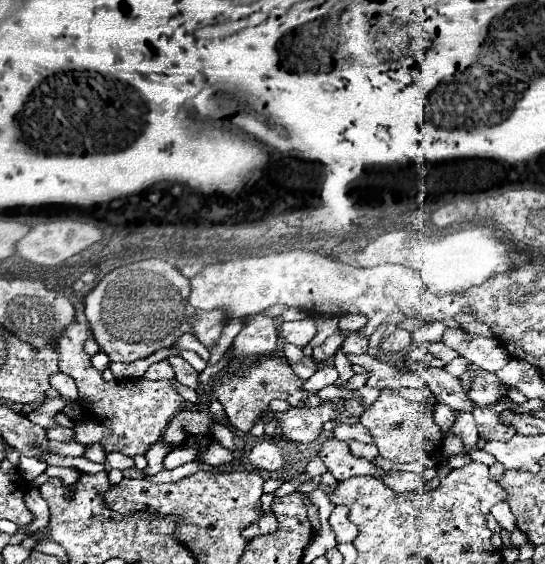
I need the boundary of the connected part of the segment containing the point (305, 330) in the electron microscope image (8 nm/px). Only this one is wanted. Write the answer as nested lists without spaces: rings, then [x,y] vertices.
[[[306,316],[296,322],[284,322],[280,336],[300,348],[304,348],[314,336],[316,336],[316,320],[312,316]]]

